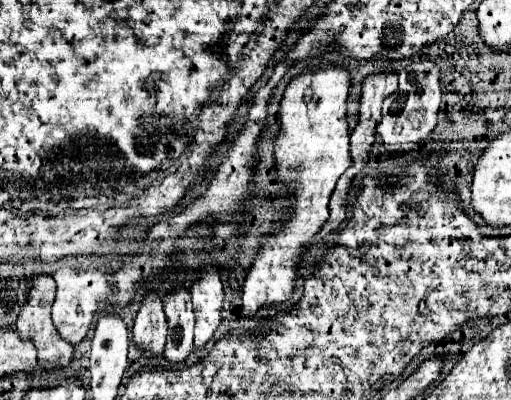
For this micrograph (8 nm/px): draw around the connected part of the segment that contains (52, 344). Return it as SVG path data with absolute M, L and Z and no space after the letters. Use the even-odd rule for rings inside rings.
M40 275L32 281L32 289L30 289L30 297L28 301L22 305L18 323L16 323L16 331L20 333L20 337L28 337L36 351L38 351L38 367L44 371L54 371L54 369L66 369L70 365L70 361L74 359L74 347L70 343L66 343L64 339L60 339L60 335L56 333L56 327L52 325L50 319L50 309L54 303L54 295L56 295L56 283L52 277L48 275Z

